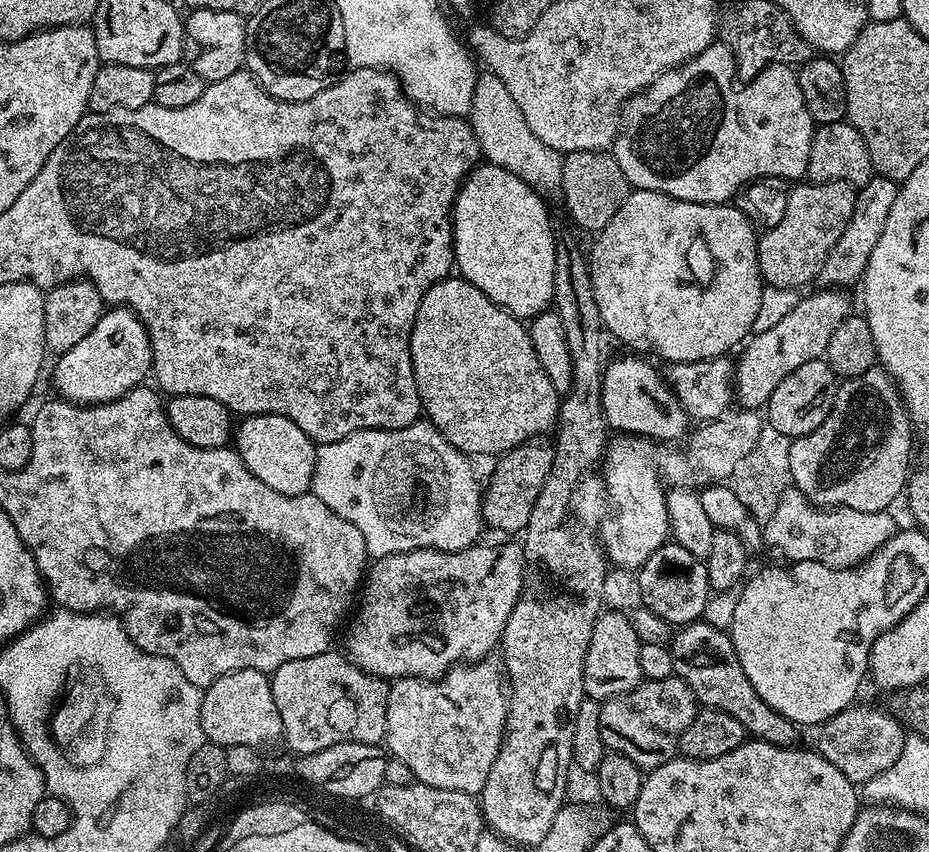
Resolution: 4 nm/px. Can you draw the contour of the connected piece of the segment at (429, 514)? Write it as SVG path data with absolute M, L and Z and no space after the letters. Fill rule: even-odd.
M421 418L415 424L398 430L367 428L350 434L338 442L319 445L316 450L316 469L312 475L310 492L322 502L326 502L326 506L330 506L330 510L334 510L338 518L346 518L346 522L354 522L354 526L362 530L362 538L366 538L366 550L373 561L378 561L390 554L402 554L419 548L436 548L440 552L461 552L477 543L481 539L480 531L485 531L486 528L482 507L482 484L476 481L476 472L472 469L472 464L473 461L469 457L459 452L450 442L446 442L444 435L433 424Z

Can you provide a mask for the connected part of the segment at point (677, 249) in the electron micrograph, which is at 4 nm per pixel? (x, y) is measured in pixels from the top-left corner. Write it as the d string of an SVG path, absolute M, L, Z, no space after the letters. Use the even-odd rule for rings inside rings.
M632 190L628 197L618 206L618 214L606 222L606 226L595 237L596 245L588 256L588 273L592 276L592 289L594 298L598 302L598 314L605 333L608 332L616 340L625 344L625 349L636 354L648 354L653 352L661 356L664 362L677 360L678 362L698 362L706 358L714 358L731 353L731 348L743 345L749 339L750 333L755 326L754 318L757 317L758 305L761 303L762 292L765 283L760 279L760 267L758 266L758 254L756 253L756 241L758 239L757 229L742 214L739 206L726 204L699 204L698 202L686 202L673 196L667 196L661 192L650 190Z

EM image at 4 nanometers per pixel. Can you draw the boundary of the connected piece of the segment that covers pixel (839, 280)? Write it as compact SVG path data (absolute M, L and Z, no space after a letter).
M873 175L870 182L866 182L856 192L854 202L854 214L852 221L846 226L842 238L834 242L826 262L822 262L819 283L828 290L848 290L851 284L861 279L870 262L870 254L878 243L878 237L882 235L882 229L886 226L886 218L890 218L890 209L894 206L894 198L898 198L897 181L885 176Z

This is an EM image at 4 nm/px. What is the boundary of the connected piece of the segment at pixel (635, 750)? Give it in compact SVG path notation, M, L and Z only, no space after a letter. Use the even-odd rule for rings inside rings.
M679 676L644 680L634 690L611 696L601 703L602 742L607 751L626 754L640 769L651 770L677 759L682 730L694 722L697 711L696 695Z

